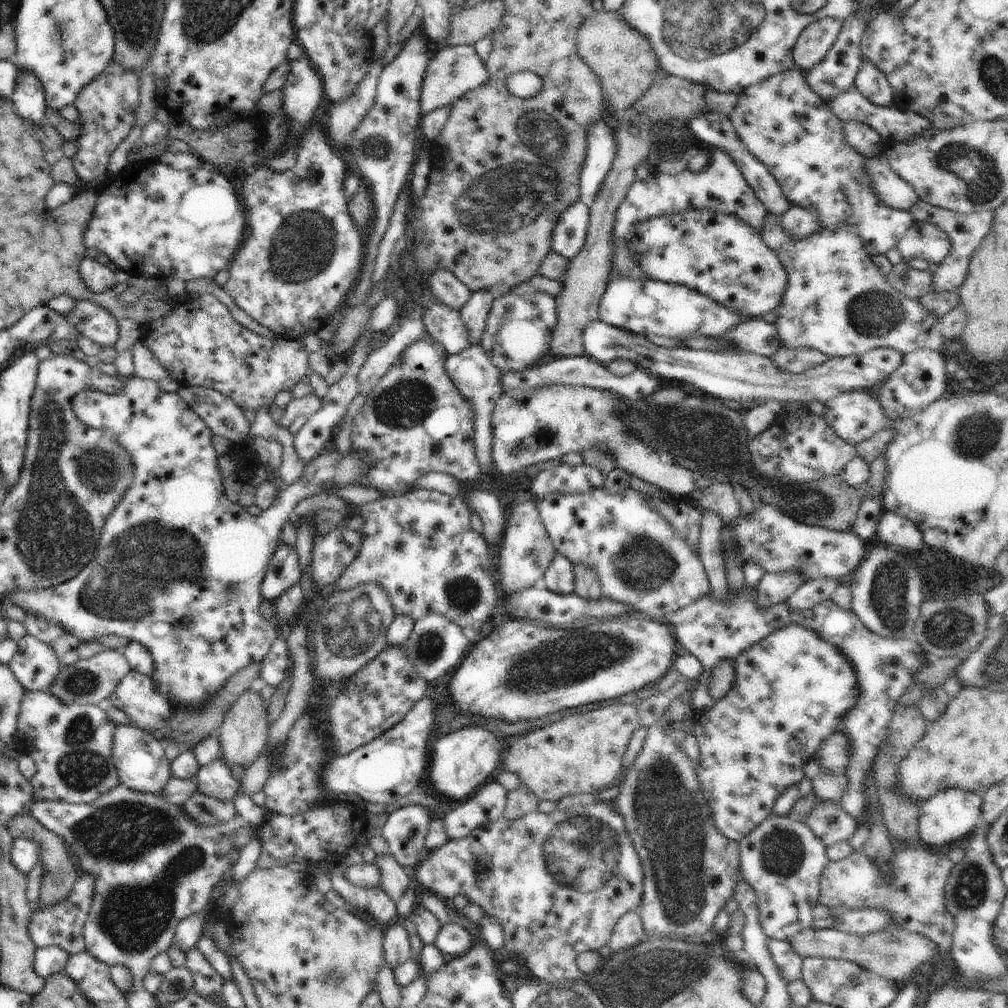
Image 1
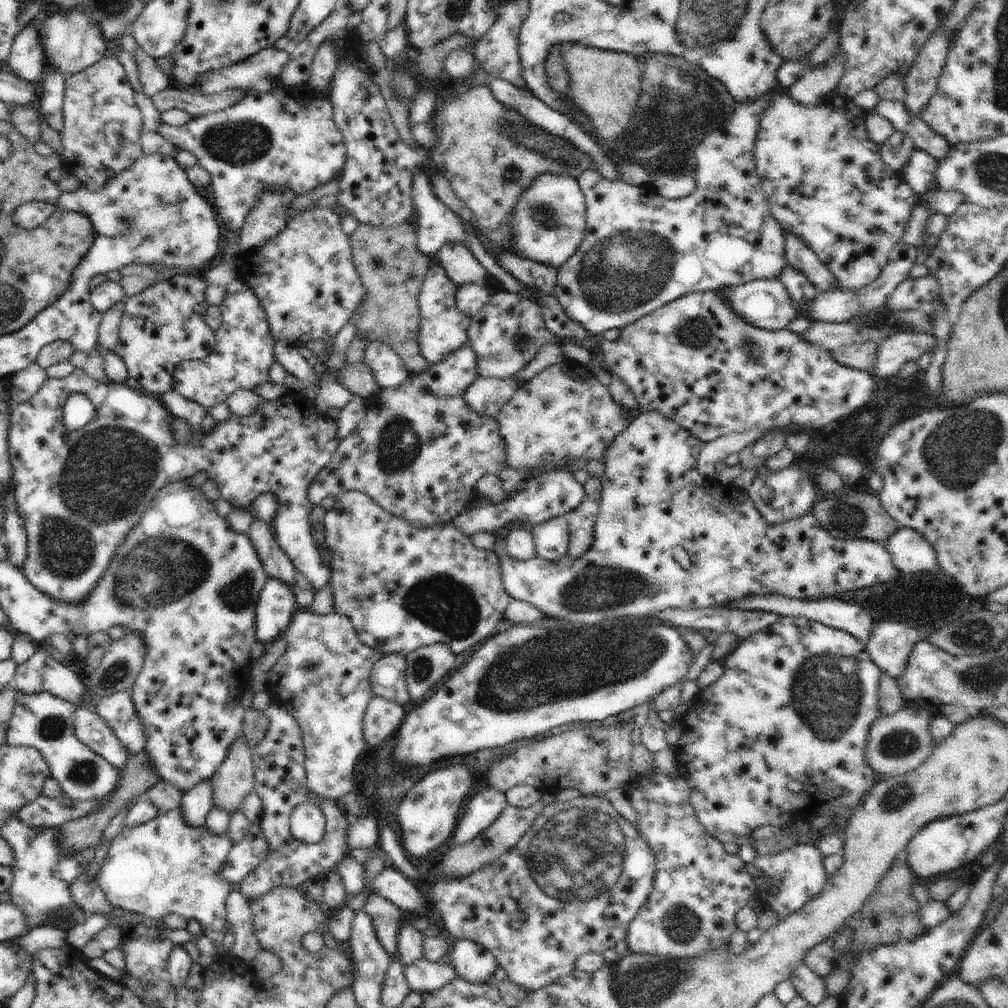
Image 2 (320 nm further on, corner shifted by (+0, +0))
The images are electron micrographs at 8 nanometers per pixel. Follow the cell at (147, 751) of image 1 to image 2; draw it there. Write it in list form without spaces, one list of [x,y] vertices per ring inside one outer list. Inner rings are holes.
[[[78,706],[73,718],[76,738],[121,770],[130,756],[95,709]]]

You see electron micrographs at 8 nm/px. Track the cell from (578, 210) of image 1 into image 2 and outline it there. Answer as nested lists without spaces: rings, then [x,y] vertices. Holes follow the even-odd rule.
[[[541,174],[520,193],[509,214],[509,248],[523,259],[560,268],[584,240],[586,215],[586,199],[576,176]]]

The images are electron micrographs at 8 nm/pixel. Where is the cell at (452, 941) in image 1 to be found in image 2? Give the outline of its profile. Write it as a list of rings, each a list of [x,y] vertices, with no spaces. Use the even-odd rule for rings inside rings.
[[[452,940],[448,962],[452,964],[457,976],[467,983],[481,985],[482,983],[495,983],[494,972],[499,964],[496,957],[481,944],[471,940]]]

